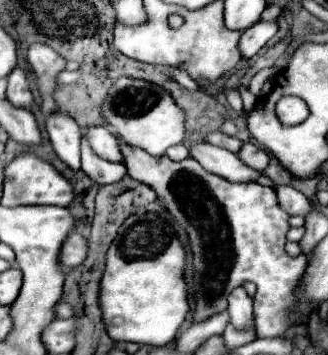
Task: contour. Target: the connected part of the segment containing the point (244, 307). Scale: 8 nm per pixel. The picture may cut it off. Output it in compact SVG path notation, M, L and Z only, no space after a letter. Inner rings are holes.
M243 287L233 289L229 293L227 301L229 301L229 309L227 311L229 311L231 323L237 329L253 325L253 301L251 301L251 297L247 295L247 291Z

